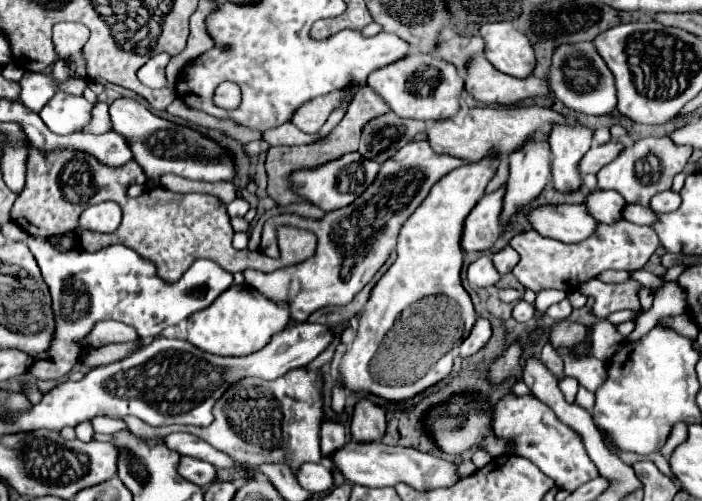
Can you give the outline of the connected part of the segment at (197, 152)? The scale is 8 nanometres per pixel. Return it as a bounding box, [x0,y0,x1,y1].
[110,98,234,184]

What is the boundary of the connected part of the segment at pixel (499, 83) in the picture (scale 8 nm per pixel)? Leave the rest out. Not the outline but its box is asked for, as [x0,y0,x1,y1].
[464,54,548,106]

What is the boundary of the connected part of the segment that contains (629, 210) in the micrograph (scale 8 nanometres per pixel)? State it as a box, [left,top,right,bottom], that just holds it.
[622,204,656,226]

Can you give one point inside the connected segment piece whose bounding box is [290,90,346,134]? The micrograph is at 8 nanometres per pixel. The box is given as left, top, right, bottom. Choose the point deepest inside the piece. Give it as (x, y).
(310, 117)

